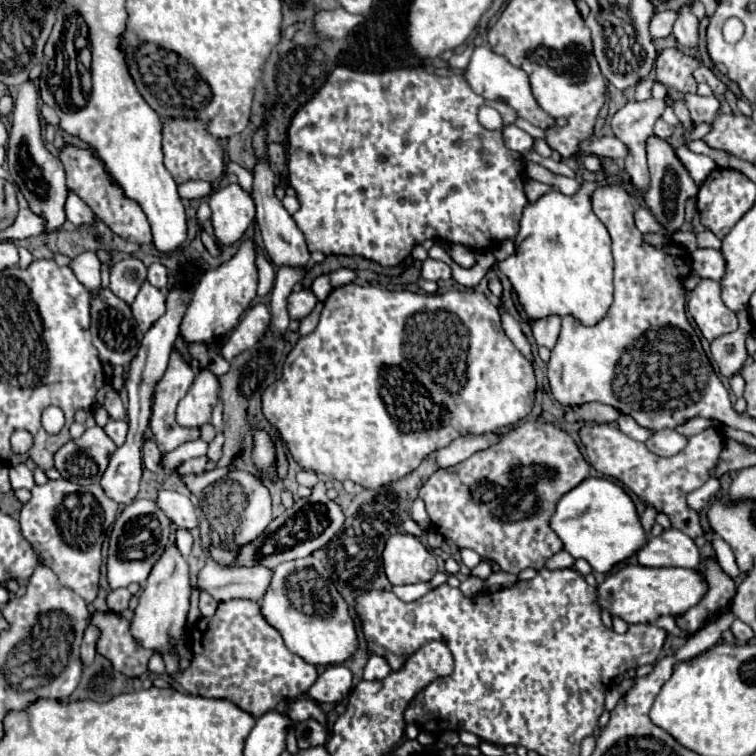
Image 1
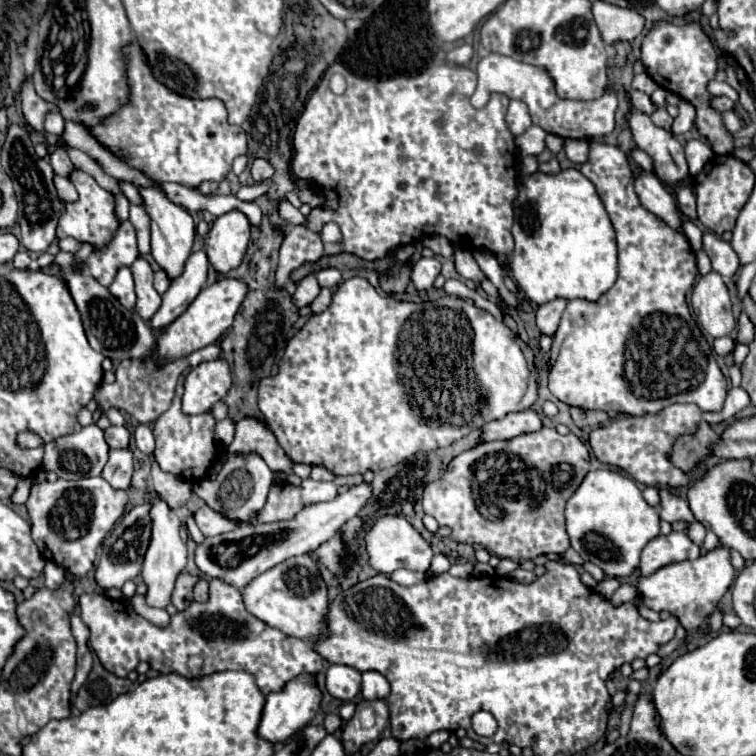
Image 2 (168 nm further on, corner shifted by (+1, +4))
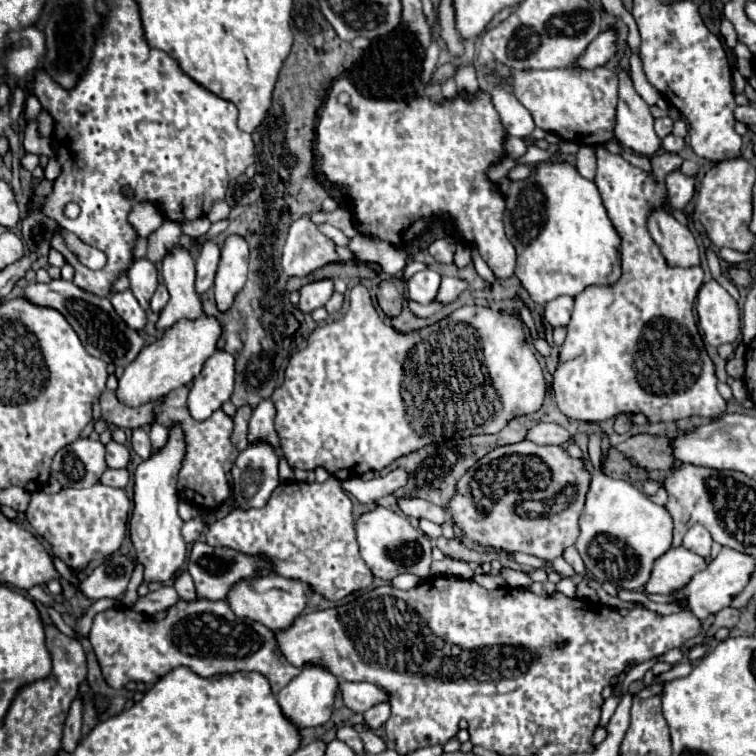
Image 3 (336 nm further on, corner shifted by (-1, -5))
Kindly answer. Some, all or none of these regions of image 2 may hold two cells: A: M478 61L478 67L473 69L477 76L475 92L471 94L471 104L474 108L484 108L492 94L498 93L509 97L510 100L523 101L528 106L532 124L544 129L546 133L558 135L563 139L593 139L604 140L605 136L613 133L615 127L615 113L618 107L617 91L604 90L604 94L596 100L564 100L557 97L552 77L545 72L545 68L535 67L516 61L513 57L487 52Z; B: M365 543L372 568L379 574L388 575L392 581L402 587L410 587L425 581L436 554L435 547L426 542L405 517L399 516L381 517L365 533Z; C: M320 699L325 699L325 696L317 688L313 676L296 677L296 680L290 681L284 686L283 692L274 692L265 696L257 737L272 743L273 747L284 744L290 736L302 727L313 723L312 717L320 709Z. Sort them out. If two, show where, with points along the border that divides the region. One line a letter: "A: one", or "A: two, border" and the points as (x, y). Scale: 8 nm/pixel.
A: one
B: two, border (427, 574), (407, 568), (398, 568), (389, 576)
C: one

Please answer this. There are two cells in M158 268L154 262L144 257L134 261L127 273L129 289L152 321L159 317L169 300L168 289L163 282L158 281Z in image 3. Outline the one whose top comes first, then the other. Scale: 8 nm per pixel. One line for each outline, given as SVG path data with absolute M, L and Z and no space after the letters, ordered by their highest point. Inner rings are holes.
M144 257L134 261L127 273L130 281L129 289L147 314L150 311L150 300L159 285L158 268L154 262Z
M159 282L157 290L155 290L152 299L150 300L150 311L148 313L150 320L154 321L159 317L160 312L162 312L162 309L166 306L168 300L168 289L163 282Z

